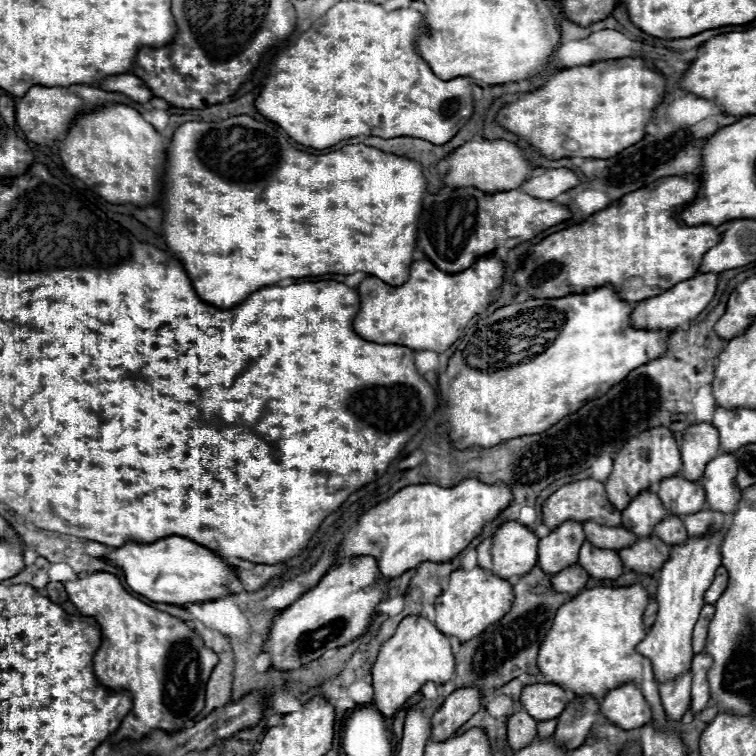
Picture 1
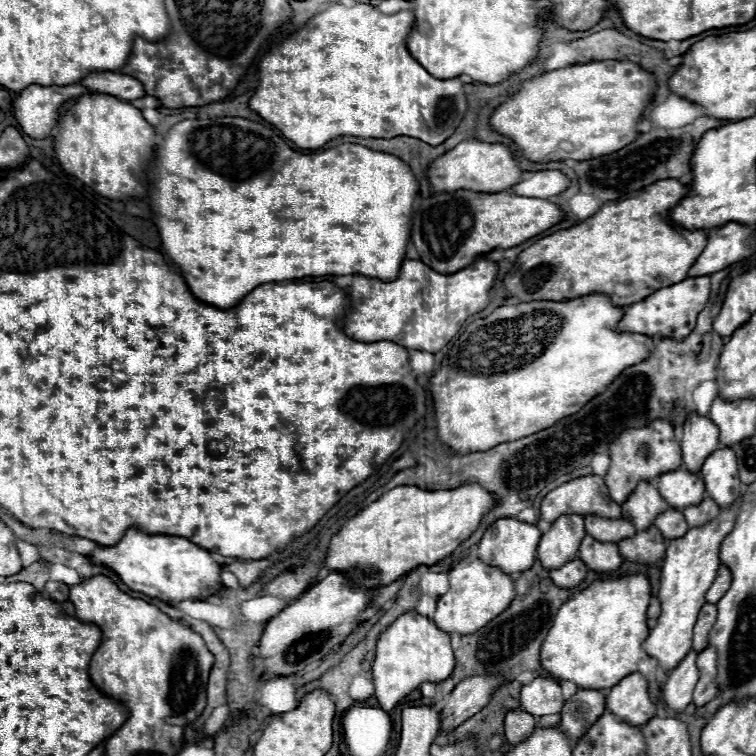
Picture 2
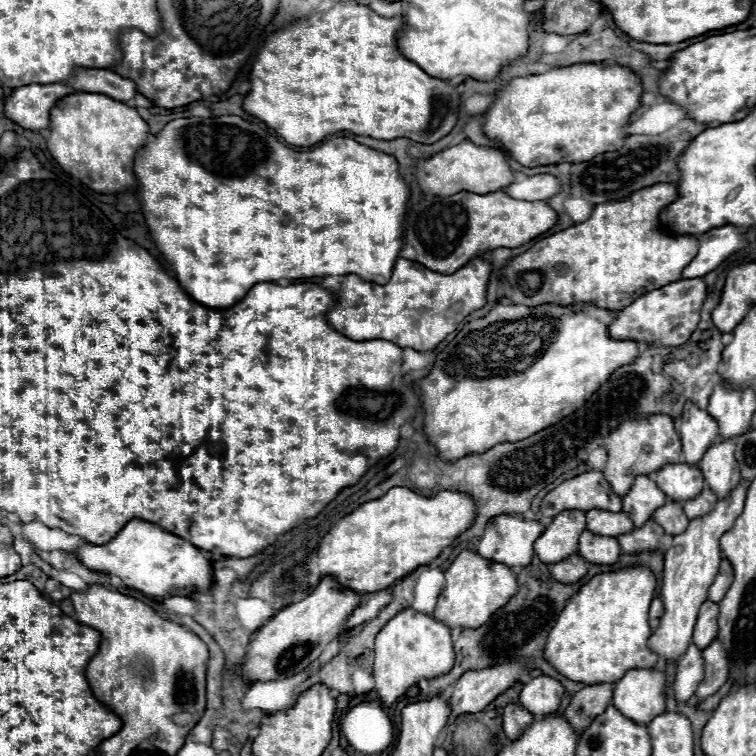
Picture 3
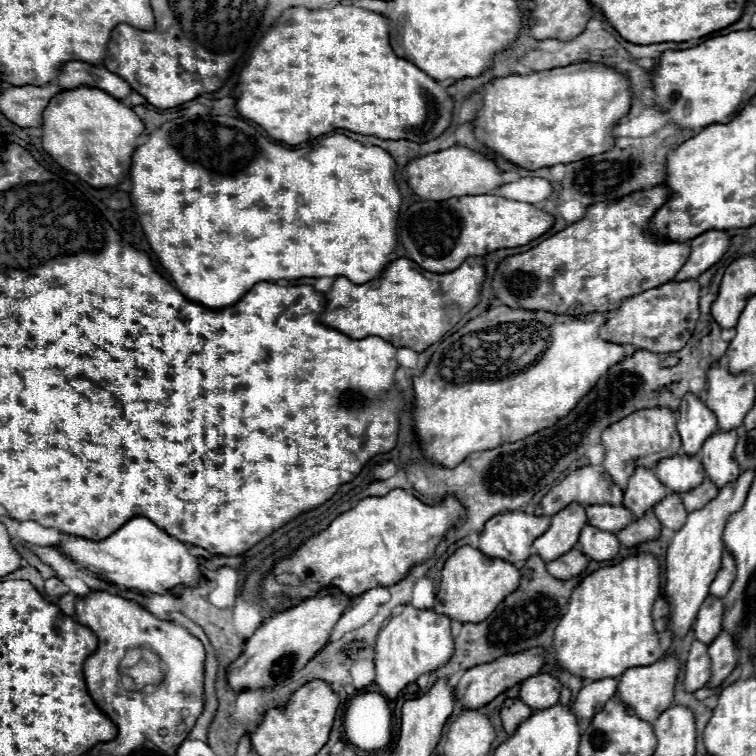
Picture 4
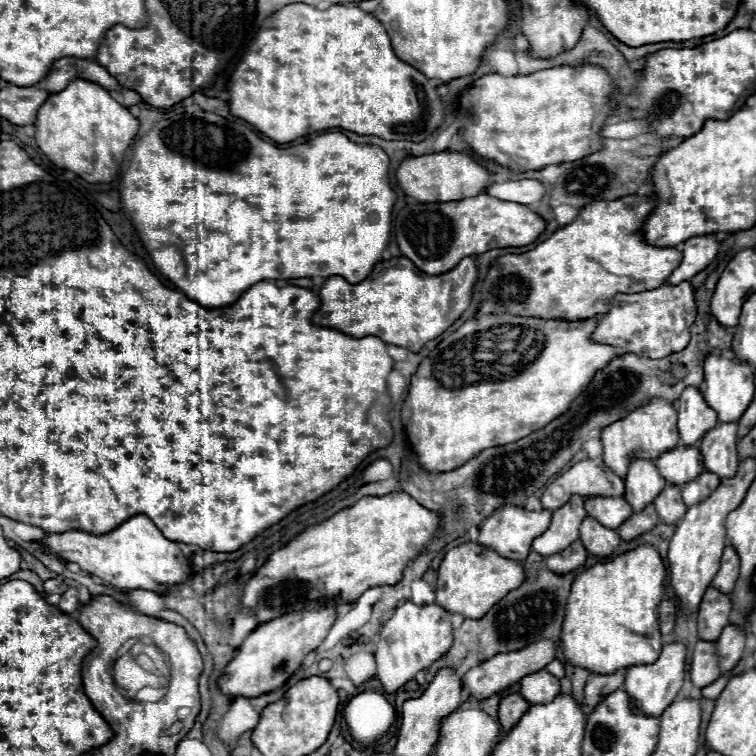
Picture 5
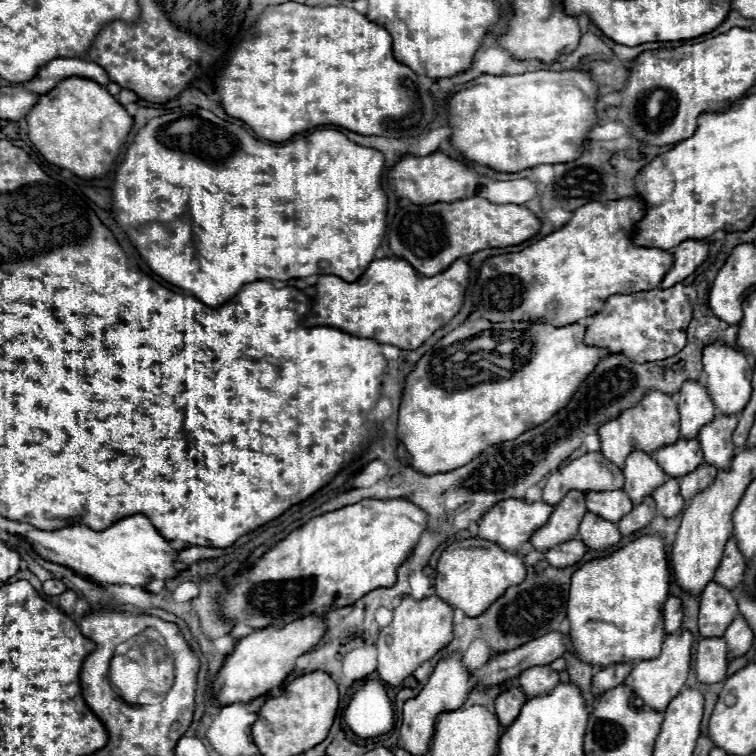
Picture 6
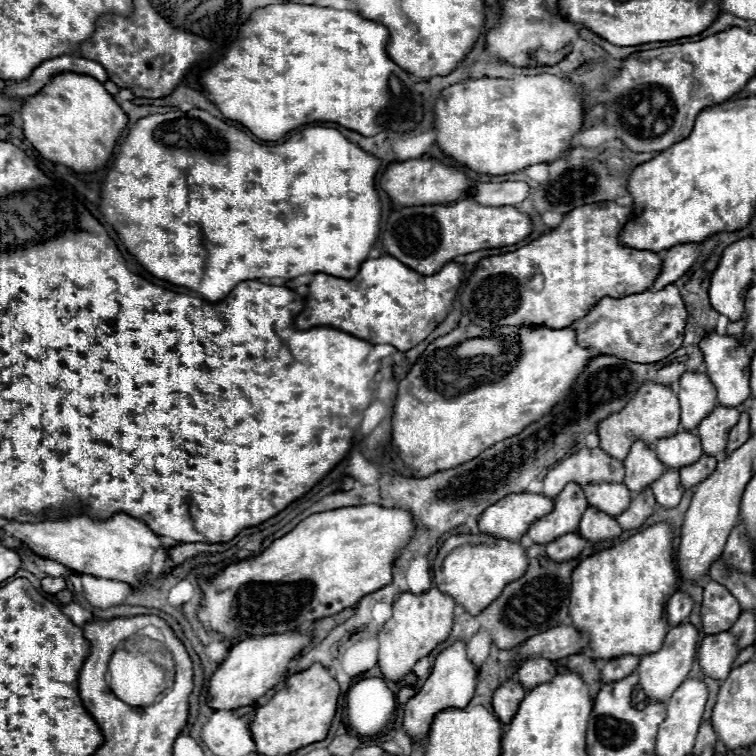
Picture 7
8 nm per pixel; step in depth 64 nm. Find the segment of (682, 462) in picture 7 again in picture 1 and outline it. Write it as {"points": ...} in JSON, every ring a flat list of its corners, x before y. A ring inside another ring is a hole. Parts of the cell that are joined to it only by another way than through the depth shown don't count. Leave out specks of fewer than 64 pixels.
{"points":[[680,474,674,478,666,478,658,486,658,498,666,506,672,516,688,516,692,512,700,512,704,508,704,486,700,482,684,480]]}

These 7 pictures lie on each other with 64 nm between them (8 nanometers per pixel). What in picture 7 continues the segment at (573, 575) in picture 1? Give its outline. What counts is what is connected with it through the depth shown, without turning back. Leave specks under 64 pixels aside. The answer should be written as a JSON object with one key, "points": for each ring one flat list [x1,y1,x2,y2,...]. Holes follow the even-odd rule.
{"points":[[566,534,566,536,550,542,546,546,546,552,548,552,548,558,554,562,568,562,568,560,578,558,580,552,584,550,584,546,586,546,584,538,580,538,578,534]]}

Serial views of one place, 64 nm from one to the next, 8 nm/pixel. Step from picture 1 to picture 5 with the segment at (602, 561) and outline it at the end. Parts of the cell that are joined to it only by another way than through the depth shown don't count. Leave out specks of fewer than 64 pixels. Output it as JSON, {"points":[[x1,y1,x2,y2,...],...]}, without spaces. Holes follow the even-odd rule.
{"points":[[586,518,580,526,580,542,588,550,588,554,598,558,608,558,620,544,620,536,616,530,600,526,596,520]]}

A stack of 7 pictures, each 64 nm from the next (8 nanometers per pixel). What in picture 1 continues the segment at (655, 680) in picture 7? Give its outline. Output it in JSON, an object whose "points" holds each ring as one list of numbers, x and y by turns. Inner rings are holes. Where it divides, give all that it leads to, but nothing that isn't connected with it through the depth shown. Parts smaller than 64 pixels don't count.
{"points":[[624,684,600,700,600,714,618,728,634,730,650,722,652,712,642,692,634,684]]}

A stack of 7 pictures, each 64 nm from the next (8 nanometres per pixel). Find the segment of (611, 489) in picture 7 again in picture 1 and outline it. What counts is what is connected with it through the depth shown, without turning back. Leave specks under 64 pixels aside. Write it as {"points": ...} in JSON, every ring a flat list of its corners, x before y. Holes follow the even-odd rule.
{"points":[[586,522,584,532,586,532,586,540,592,546,602,548,602,550,616,550,618,552,622,548,630,548,636,542,636,536,632,536,632,532,628,532,622,526,606,528,596,522]]}

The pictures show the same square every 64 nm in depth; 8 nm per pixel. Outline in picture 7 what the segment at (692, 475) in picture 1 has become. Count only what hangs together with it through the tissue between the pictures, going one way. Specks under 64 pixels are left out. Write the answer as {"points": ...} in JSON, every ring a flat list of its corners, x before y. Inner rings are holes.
{"points":[[688,372,680,378,678,400,682,408,682,428,686,432,694,432,712,408,716,408,716,390,708,376,698,372]]}

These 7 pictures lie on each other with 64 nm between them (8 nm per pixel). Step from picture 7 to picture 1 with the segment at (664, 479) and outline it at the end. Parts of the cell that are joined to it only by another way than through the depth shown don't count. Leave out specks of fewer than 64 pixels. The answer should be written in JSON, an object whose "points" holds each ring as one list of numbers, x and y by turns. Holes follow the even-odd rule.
{"points":[[670,516,670,518,662,520,660,524,656,524,654,534,656,534,662,542,666,542,668,546,684,544,686,538,688,538,686,528,684,528,684,522,682,522,678,516]]}

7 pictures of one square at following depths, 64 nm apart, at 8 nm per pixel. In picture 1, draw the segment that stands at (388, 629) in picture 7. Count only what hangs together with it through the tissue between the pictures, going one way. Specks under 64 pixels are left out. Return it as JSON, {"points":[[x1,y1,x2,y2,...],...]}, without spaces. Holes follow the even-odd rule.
{"points":[[406,616,396,628,396,634,380,648,380,654,372,668,374,704,384,718,392,718,404,706,404,702,414,696,426,682,444,684,444,680,450,680,452,676,454,654,450,648,450,638,426,618]]}

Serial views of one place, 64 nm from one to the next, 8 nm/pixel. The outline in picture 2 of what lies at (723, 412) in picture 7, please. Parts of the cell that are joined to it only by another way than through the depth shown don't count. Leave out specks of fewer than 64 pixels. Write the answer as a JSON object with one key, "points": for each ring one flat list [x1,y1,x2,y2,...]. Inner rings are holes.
{"points":[[718,448,716,452,712,452,706,458,700,474,706,484,708,496,720,508,732,506,742,492,742,482,738,480,736,454,732,448]]}

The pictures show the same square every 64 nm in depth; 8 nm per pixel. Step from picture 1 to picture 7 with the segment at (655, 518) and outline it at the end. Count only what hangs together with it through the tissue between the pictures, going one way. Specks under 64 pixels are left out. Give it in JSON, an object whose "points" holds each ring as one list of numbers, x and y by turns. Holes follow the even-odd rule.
{"points":[[640,440,632,446,630,454,626,456,624,468,626,468,624,484,630,492,642,492,664,474,664,464,660,464,652,448,642,444]]}

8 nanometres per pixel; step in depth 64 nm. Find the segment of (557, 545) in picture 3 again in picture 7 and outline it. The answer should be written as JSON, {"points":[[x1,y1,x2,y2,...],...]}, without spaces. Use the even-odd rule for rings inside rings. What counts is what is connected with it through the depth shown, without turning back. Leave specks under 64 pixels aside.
{"points":[[568,484,554,500,554,510,542,520,534,522,526,536,534,544,550,544,560,536,572,534,578,530,580,516,586,512,586,508,588,502,584,498,584,490,578,484]]}

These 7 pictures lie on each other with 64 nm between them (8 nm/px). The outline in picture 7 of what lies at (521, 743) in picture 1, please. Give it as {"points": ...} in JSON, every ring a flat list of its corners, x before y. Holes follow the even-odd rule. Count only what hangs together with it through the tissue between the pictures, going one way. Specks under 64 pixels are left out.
{"points":[[508,680,506,684,502,684,494,692,492,704,494,704,494,712,496,712,496,716,502,724,510,724,510,720,514,718,514,714,516,714,520,702,524,700,524,696,526,696,526,690,514,680]]}

